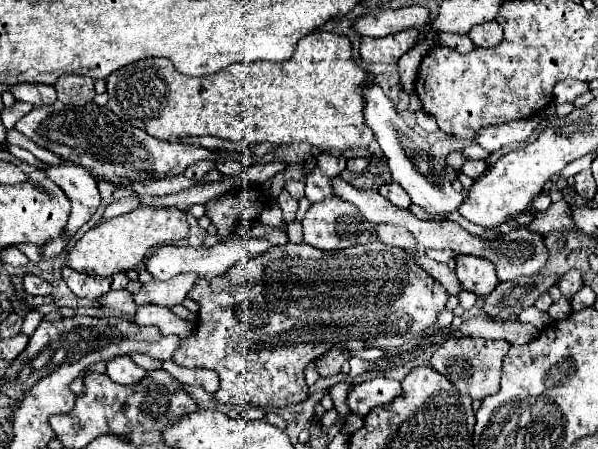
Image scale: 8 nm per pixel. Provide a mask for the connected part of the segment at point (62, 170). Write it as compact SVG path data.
M75 163L51 165L45 173L65 191L71 201L71 217L65 227L65 233L73 235L83 223L93 217L93 213L101 205L97 181L85 167L79 167Z

